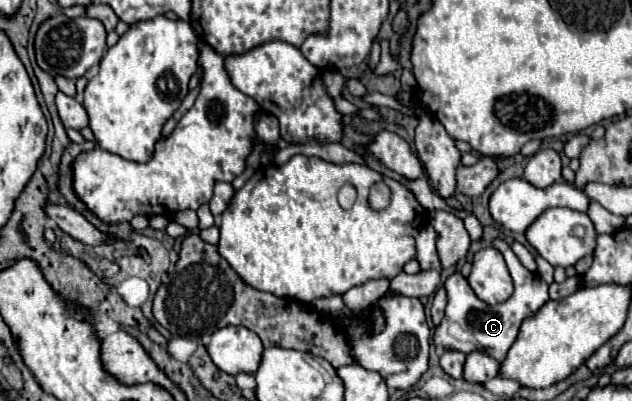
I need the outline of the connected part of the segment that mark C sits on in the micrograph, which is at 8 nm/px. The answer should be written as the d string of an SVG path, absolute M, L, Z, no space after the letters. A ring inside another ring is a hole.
M497 237L493 241L493 247L497 251L501 251L501 255L505 257L507 261L507 267L509 267L509 273L513 277L513 283L515 283L515 291L513 295L503 301L503 303L497 303L497 305L487 305L485 301L481 301L473 289L467 285L467 279L461 277L459 273L451 275L447 281L445 281L445 291L447 291L447 309L445 309L445 317L441 321L441 325L435 329L435 343L441 343L445 349L455 349L455 351L461 351L461 353L471 353L471 351L485 351L487 355L491 355L493 359L497 361L503 361L511 343L515 341L517 333L519 333L519 325L525 317L533 315L541 305L545 305L549 301L549 293L547 293L547 283L537 275L537 273L531 273L527 271L519 259L515 257L515 253L511 251L511 247L501 239ZM457 323L465 335L463 339L461 337L455 337L449 333L451 325Z

